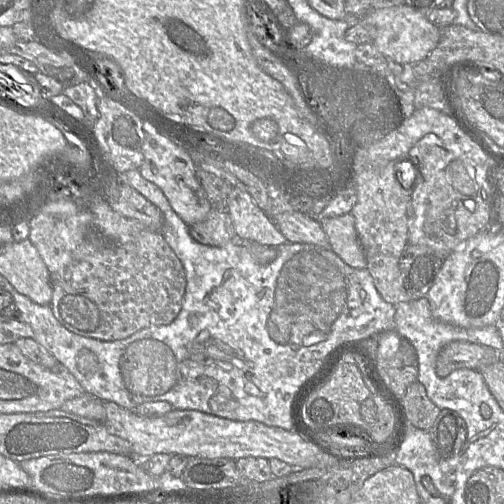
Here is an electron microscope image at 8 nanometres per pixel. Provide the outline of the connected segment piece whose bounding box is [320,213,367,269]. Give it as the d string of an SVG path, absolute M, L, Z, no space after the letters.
M351 213L342 216L324 218L320 225L327 235L331 250L347 265L367 268L363 248L355 228L355 218Z

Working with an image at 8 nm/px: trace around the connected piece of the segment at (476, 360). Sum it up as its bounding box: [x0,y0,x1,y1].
[436,341,503,378]

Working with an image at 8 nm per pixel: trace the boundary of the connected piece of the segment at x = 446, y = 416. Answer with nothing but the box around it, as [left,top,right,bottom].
[429,410,467,459]

